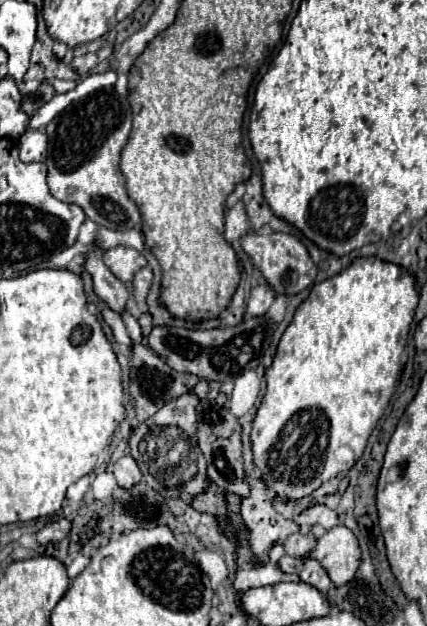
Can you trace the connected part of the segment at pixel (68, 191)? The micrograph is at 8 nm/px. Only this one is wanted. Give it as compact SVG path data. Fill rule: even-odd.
M113 87L95 91L61 111L49 125L49 157L47 183L51 195L65 203L75 203L85 209L85 215L97 225L113 231L141 229L143 217L137 205L125 191L125 177L119 169L121 151L131 133L129 101Z

